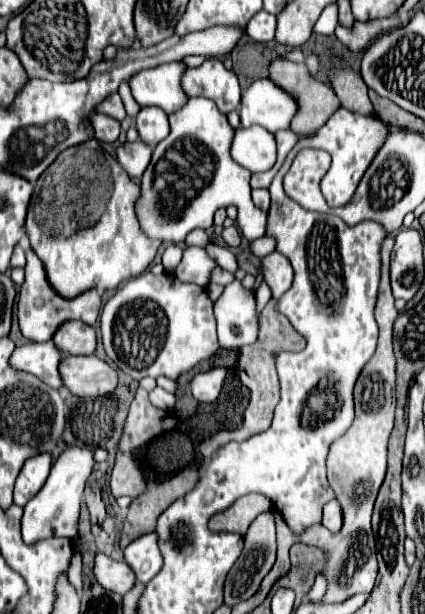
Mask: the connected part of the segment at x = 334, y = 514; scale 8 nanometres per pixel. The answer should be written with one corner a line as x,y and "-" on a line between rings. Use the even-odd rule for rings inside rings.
329,501
323,509
323,525
331,531
337,533
341,531
341,523
343,523
343,515
341,515
341,505
337,505
335,501

